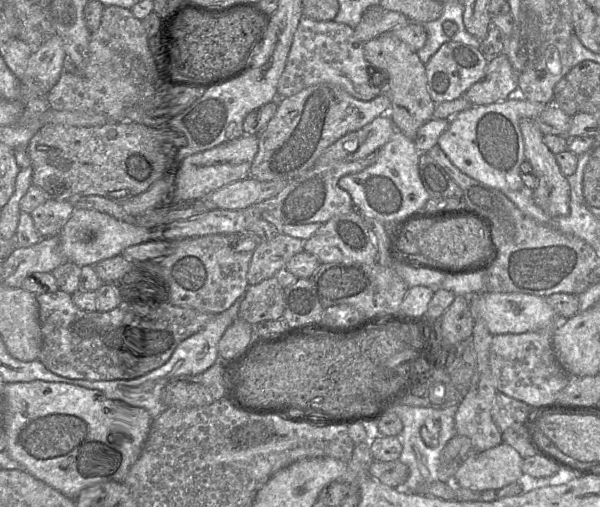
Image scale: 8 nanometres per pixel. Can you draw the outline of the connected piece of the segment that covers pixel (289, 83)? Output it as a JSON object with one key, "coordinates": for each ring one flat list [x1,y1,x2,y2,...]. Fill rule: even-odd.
{"coordinates":[[302,16,294,33,284,71,277,87,278,98,287,98,320,83,336,85,356,99,370,101,379,96,388,76,372,69,364,55,364,42,346,24,317,21]]}

